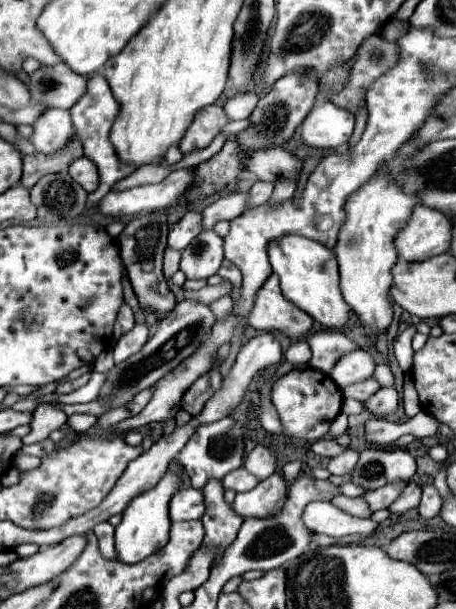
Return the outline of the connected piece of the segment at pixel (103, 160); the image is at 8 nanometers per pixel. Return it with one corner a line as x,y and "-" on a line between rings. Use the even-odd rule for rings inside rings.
95,73
93,77
87,79
87,91
85,95
71,107
71,119
73,119
73,127
77,129
77,135
81,137
81,143
83,143
83,149
85,149
85,157
93,159
93,163
99,167
99,177
101,177
101,183
99,183
99,189
95,193
89,195
89,201
87,201
87,209
89,207
95,207
109,191
111,187
129,177
137,165
129,165
125,161
121,161
115,153
115,147
113,143
109,141
109,131
111,131
111,125
115,123
115,117
119,115
119,109
121,105
117,103
117,99
113,97
105,77
101,73

